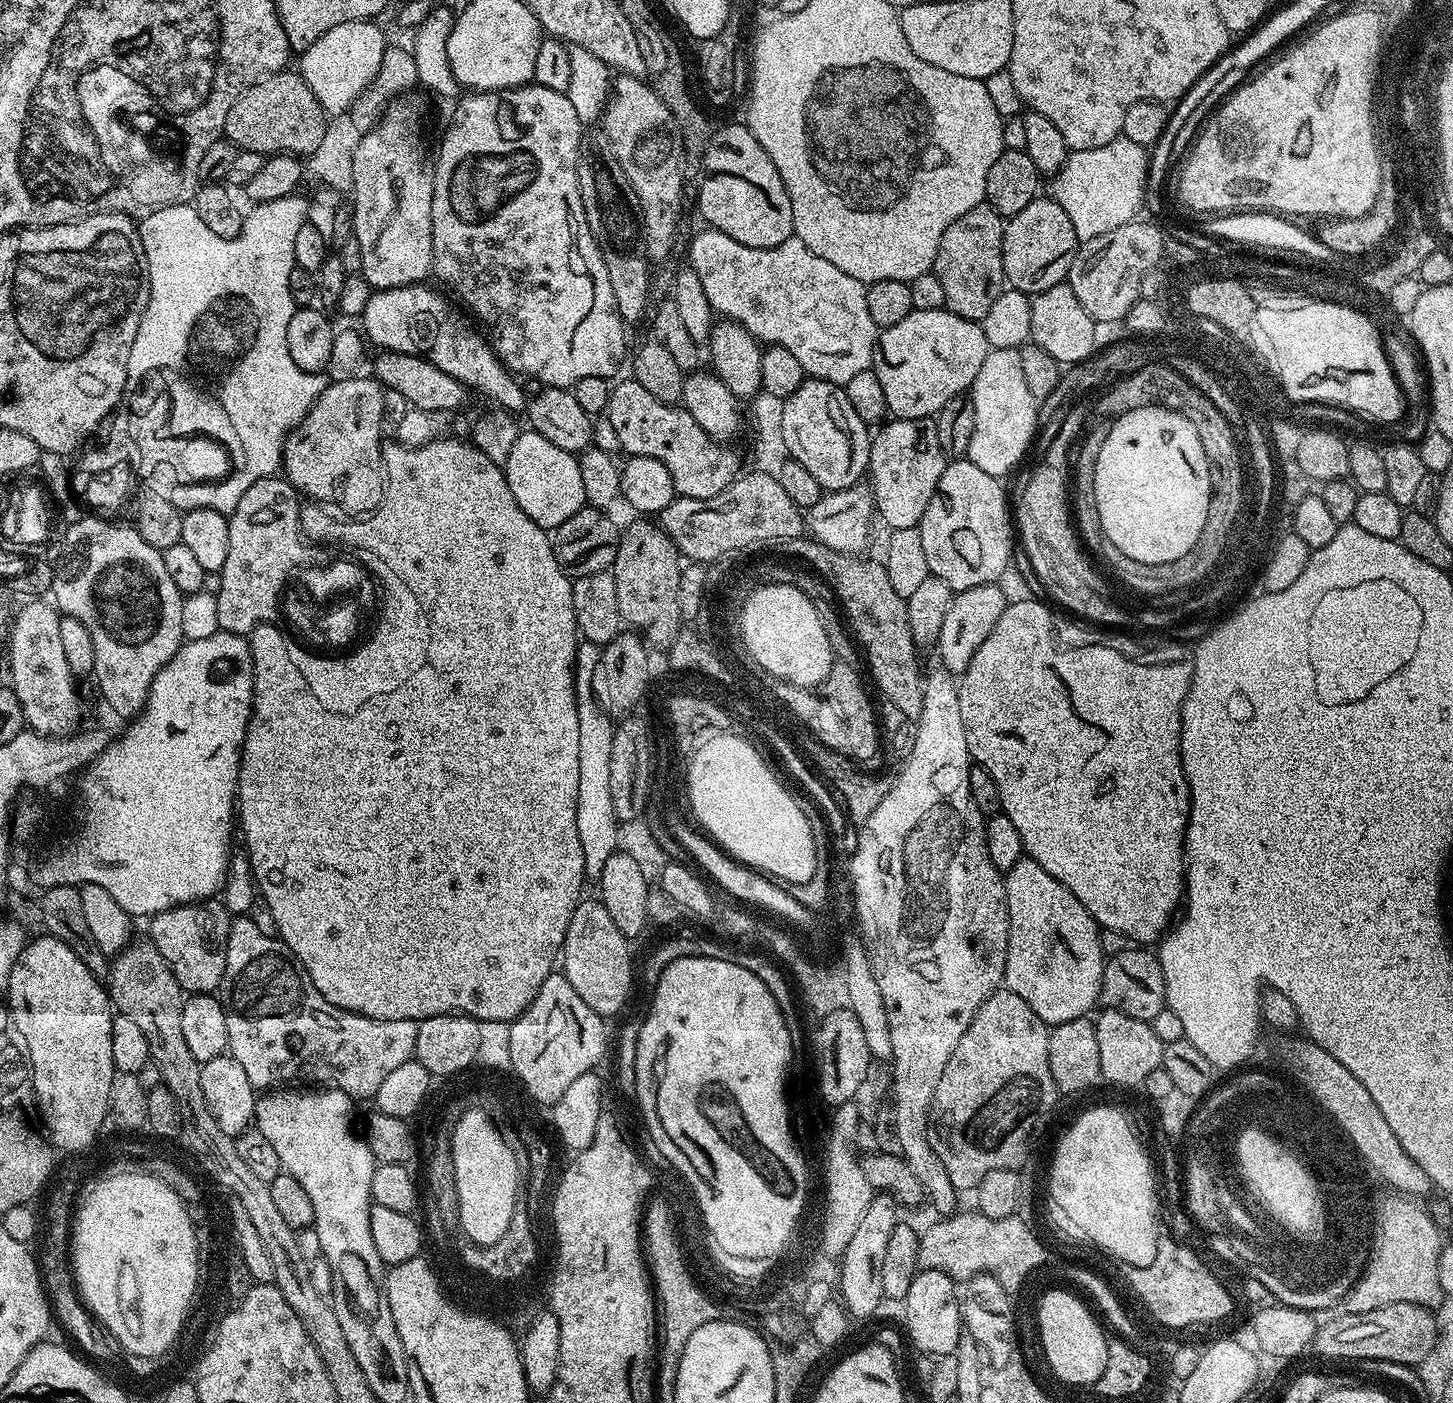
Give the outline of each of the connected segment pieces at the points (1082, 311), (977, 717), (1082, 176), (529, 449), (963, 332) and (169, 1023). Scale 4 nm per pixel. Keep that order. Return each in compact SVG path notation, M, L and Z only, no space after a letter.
M1067 282L1050 286L1050 290L1035 293L1031 297L1031 302L1031 339L1038 346L1042 346L1042 350L1046 350L1050 358L1054 358L1062 366L1071 366L1089 359L1097 351L1098 324L1087 312L1086 307L1079 302L1077 294Z
M1025 598L1017 602L1009 603L1004 609L1002 618L998 618L998 626L994 626L994 630L990 630L990 638L986 638L986 642L982 642L982 646L978 646L978 650L974 654L974 658L970 662L970 666L962 674L958 682L958 691L960 694L960 709L962 710L962 726L966 730L966 746L968 747L968 755L977 765L983 766L990 774L990 778L994 778L994 786L998 786L998 798L1000 799L1000 807L1003 815L1010 818L1010 822L1014 822L1018 834L1022 834L1022 842L1024 843L1024 851L1031 859L1038 862L1038 866L1042 866L1042 870L1046 870L1058 882L1062 882L1062 886L1066 886L1070 890L1070 894L1074 894L1074 898L1078 898L1078 902L1082 902L1082 906L1086 906L1086 910L1096 919L1096 923L1101 929L1109 928L1118 934L1128 937L1129 941L1135 942L1140 946L1152 946L1157 943L1165 935L1168 923L1172 920L1172 915L1176 912L1176 907L1181 907L1182 897L1186 892L1186 841L1188 839L1188 826L1190 823L1190 813L1192 810L1192 792L1188 788L1188 779L1184 773L1182 766L1182 754L1180 753L1180 731L1182 730L1182 706L1184 699L1188 693L1188 687L1192 681L1192 666L1188 662L1178 662L1172 668L1145 668L1140 665L1128 664L1124 657L1124 652L1119 648L1111 648L1108 644L1095 642L1090 648L1081 648L1080 651L1065 651L1061 647L1057 647L1053 643L1052 627L1049 625L1049 605L1041 602L1039 599Z
M1123 138L1106 142L1106 146L1098 146L1094 150L1069 151L1063 170L1057 172L1051 181L1053 184L1050 196L1066 210L1066 214L1070 214L1070 222L1074 222L1077 241L1098 238L1099 235L1107 234L1110 230L1135 221L1141 215L1140 207L1143 209L1146 204L1149 159L1145 145Z
M531 430L521 431L516 441L510 446L510 454L502 465L504 477L514 494L514 502L522 506L525 514L539 528L554 530L574 514L585 507L584 487L580 461L573 453L546 442L542 434Z
M945 307L938 310L914 310L906 318L902 318L902 322L898 322L898 326L890 326L877 335L876 355L872 358L872 368L878 382L882 382L882 391L886 394L886 406L893 417L902 420L926 420L935 417L936 413L942 410L942 406L946 406L946 402L950 402L950 398L967 393L971 389L972 383L978 378L978 370L982 370L982 362L986 362L989 351L988 339L983 327L977 321L962 318Z
M133 939L127 948L111 957L106 973L106 991L113 1009L119 1015L131 1018L141 1028L142 1034L146 1034L148 1054L151 1063L158 1066L163 1087L175 1094L190 1116L192 1111L193 1121L207 1121L208 1107L200 1085L201 1063L194 1058L194 1054L190 1054L190 1046L186 1046L186 1038L182 1038L182 1006L185 997L166 958L158 954L151 939Z

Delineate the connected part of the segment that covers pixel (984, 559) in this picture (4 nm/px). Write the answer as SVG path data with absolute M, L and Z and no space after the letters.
M952 458L945 463L942 478L938 482L938 490L934 490L934 498L930 498L930 506L926 506L926 514L922 514L920 537L922 550L926 553L926 566L929 573L951 586L953 593L965 592L974 586L997 583L1004 571L1013 563L1012 530L1014 534L1014 518L1008 513L1008 496L997 477L986 474L979 466L967 458Z

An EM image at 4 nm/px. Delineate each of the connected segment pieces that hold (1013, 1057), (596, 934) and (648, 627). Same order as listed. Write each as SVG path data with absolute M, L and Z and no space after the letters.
M1001 986L986 998L983 1006L976 1011L976 1016L970 1022L966 1034L962 1034L958 1046L954 1046L954 1054L950 1054L950 1062L941 1070L940 1076L936 1079L936 1089L930 1105L930 1124L934 1129L936 1152L942 1158L942 1166L946 1166L946 1174L950 1174L950 1182L954 1182L956 1189L975 1189L976 1184L982 1182L986 1174L990 1174L990 1170L1002 1170L1003 1168L1016 1170L1021 1167L1019 1164L1023 1162L1024 1155L1028 1152L1028 1139L1031 1138L1032 1131L1043 1122L1044 1115L1051 1110L1052 1103L1055 1102L1056 1096L1058 1097L1058 1089L1048 1065L1049 1031L1049 1025L1045 1024L1042 1018L1038 1018L1038 1014L1034 1014L1034 1010L1030 1010L1030 1006L1022 998L1018 998L1018 994L1014 994L1006 986Z
M581 899L566 930L562 971L570 986L578 990L582 1002L605 1018L611 1018L627 1002L632 992L632 952L628 944L629 937L614 926L614 918L606 914L606 906L599 899Z
M648 518L636 519L640 520L621 531L620 545L610 569L614 586L618 586L618 610L623 623L639 630L645 641L667 641L673 629L682 625L678 602L682 553L659 523L651 524Z

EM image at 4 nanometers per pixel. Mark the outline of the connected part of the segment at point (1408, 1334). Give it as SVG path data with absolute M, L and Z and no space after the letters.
M1395 1304L1357 1316L1341 1315L1341 1320L1321 1323L1313 1336L1311 1347L1328 1360L1388 1361L1399 1364L1402 1360L1417 1360L1420 1351L1432 1344L1433 1326L1427 1307L1414 1304Z

